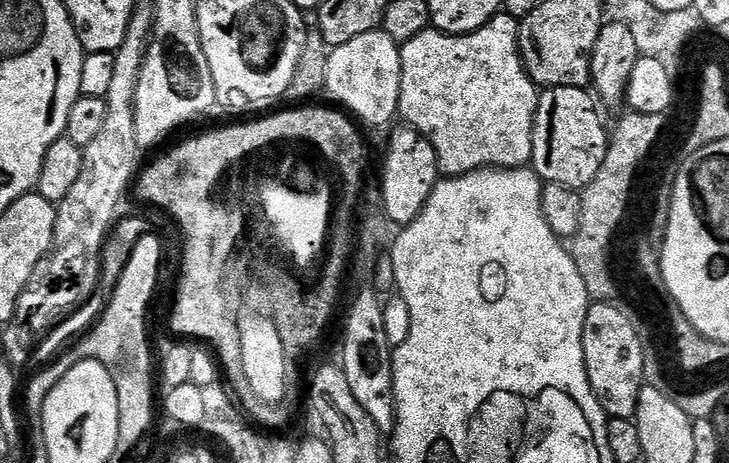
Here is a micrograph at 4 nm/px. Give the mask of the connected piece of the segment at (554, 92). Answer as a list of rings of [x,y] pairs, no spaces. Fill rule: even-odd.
[[[578,87],[545,89],[537,99],[532,128],[532,168],[541,181],[583,191],[594,180],[610,139],[598,114],[595,97]]]

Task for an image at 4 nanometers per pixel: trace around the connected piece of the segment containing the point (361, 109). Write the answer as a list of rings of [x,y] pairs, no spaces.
[[[383,30],[360,34],[345,45],[333,47],[328,53],[327,95],[332,95],[337,100],[335,103],[351,113],[361,125],[369,124],[372,128],[380,128],[392,119],[397,119],[400,110],[401,78],[400,45]]]

